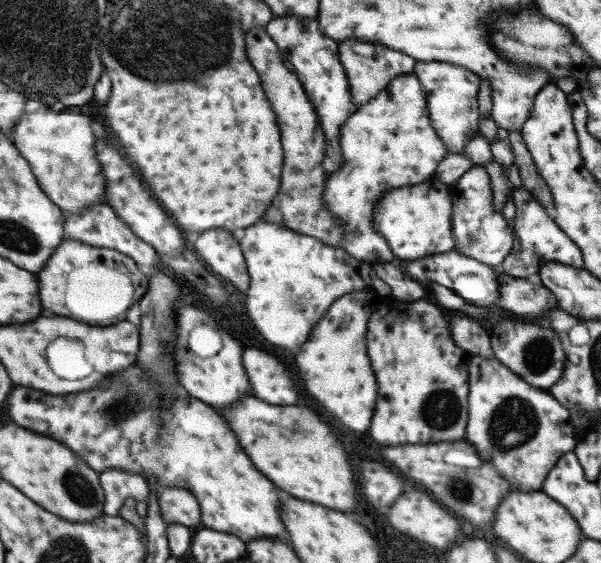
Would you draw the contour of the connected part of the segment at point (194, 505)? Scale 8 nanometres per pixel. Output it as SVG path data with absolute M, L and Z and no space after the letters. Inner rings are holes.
M165 486L160 488L158 499L159 512L166 525L182 524L189 527L201 520L201 507L189 490Z

